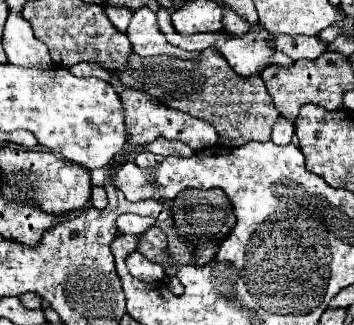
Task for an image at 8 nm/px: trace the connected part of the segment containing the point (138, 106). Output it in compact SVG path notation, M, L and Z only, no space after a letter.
M125 90L121 92L121 104L123 104L123 110L125 110L125 132L127 132L127 142L121 150L121 154L117 154L113 158L113 170L117 170L117 166L123 166L127 162L127 156L135 154L135 150L139 146L145 146L149 142L153 142L155 138L163 136L163 138L169 138L169 140L181 140L185 142L189 148L193 148L195 152L203 150L203 148L211 148L217 144L217 132L213 126L209 126L209 122L205 120L199 120L199 118L193 118L185 112L177 112L173 108L167 108L163 104L157 106L157 102L149 100L147 94L143 92L135 92L135 90Z

